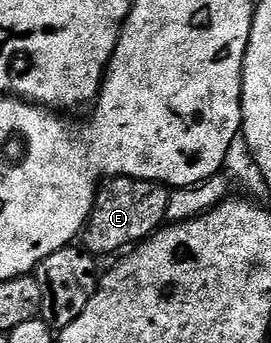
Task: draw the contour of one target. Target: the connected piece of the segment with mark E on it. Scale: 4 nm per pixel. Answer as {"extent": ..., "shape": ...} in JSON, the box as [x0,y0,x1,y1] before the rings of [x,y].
{"extent":[83,176,169,258],"shape":[[[129,176],[109,179],[97,191],[92,213],[84,224],[83,251],[101,258],[100,256],[108,256],[111,252],[123,253],[140,241],[147,240],[153,232],[160,231],[168,220],[168,194],[169,189],[165,185],[156,184],[152,180],[139,180]]]}

